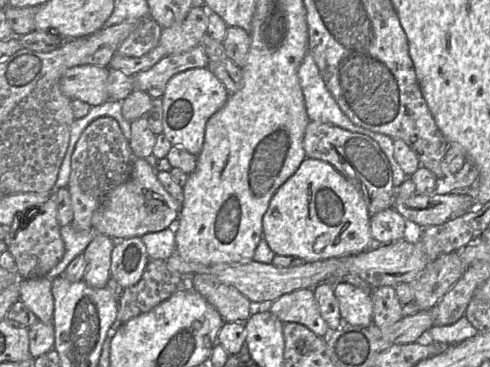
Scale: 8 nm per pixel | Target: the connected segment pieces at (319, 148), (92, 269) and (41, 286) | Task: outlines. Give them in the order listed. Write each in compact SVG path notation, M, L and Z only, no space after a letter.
M310 121L305 129L303 148L306 157L330 163L351 181L361 193L371 216L393 206L392 169L385 153L370 137L328 123Z
M96 233L85 249L87 261L83 281L90 287L103 288L107 286L110 275L111 253L114 239L104 234Z
M46 276L31 279L19 279L19 299L43 323L53 323L54 298L52 282Z

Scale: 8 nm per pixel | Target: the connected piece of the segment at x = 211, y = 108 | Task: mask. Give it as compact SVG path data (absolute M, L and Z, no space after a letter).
M197 67L179 72L166 85L163 100L163 134L172 145L198 156L204 143L208 119L224 106L229 92L208 67Z

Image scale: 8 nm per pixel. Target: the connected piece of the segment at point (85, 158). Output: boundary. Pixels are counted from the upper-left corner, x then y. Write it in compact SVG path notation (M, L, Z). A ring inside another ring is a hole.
M110 116L93 120L81 133L72 159L67 188L71 197L71 225L79 231L92 230L92 218L108 194L126 182L132 173L135 156L118 124Z

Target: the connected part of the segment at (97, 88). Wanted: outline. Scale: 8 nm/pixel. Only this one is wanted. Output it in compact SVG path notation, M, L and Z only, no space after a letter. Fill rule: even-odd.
M92 64L71 67L62 75L60 89L71 100L100 105L110 99L107 91L109 69Z

